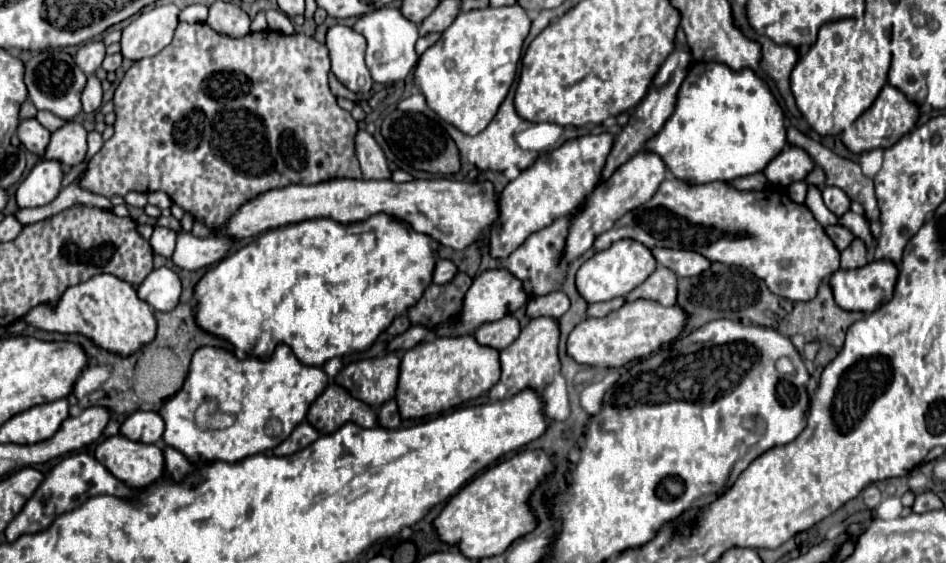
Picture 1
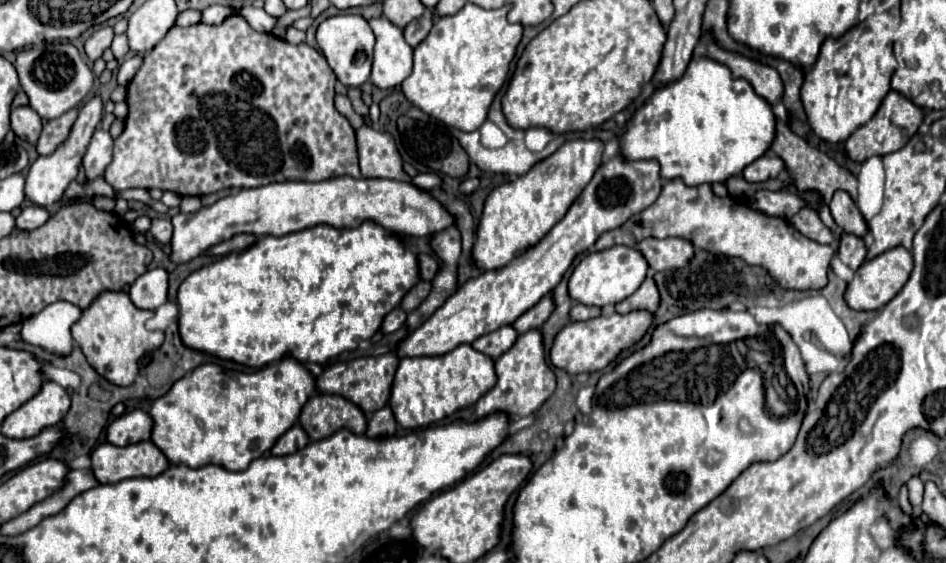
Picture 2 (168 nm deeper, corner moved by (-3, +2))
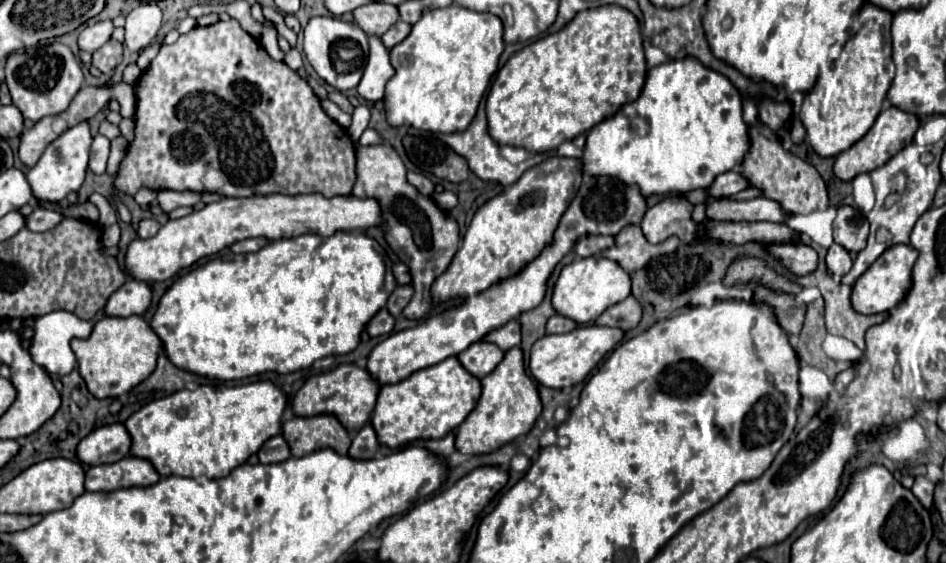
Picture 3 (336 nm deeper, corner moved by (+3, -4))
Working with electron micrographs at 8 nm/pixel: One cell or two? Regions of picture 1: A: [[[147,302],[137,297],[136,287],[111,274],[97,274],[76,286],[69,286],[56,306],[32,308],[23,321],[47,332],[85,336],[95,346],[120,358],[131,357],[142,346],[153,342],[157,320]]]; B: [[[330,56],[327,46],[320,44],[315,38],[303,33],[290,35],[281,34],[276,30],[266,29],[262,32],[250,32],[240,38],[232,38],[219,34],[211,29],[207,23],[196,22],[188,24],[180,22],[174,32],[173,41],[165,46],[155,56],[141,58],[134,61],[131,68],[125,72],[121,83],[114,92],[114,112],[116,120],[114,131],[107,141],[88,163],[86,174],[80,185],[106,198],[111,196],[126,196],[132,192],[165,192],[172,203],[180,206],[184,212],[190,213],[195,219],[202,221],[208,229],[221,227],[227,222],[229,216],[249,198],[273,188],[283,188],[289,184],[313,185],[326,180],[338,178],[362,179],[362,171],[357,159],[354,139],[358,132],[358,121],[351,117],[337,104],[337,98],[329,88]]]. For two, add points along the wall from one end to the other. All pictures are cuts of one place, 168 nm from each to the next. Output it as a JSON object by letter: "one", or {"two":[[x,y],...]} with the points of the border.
{"A":"one","B":"one"}

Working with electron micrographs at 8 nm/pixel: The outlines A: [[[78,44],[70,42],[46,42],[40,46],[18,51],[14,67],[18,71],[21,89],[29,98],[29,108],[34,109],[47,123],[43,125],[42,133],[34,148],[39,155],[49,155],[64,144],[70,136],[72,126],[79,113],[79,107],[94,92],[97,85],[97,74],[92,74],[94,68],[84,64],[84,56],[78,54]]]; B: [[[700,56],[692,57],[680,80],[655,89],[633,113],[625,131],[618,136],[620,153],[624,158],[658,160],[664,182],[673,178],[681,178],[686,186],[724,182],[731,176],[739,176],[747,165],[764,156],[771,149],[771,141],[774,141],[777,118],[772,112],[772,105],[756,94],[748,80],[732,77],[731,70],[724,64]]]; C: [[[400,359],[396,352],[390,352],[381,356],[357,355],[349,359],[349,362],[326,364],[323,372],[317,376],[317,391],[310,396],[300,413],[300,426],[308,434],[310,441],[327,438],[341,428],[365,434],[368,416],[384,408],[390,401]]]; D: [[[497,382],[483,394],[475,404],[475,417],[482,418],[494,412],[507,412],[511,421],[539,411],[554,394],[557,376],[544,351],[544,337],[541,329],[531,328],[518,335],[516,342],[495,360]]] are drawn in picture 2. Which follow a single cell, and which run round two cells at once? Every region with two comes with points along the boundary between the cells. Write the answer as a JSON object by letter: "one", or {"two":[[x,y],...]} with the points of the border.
{"A":{"two":[[78,107],[72,107],[47,121]]},"B":"one","C":{"two":[[317,391],[341,395],[353,402],[367,416]]},"D":"one"}

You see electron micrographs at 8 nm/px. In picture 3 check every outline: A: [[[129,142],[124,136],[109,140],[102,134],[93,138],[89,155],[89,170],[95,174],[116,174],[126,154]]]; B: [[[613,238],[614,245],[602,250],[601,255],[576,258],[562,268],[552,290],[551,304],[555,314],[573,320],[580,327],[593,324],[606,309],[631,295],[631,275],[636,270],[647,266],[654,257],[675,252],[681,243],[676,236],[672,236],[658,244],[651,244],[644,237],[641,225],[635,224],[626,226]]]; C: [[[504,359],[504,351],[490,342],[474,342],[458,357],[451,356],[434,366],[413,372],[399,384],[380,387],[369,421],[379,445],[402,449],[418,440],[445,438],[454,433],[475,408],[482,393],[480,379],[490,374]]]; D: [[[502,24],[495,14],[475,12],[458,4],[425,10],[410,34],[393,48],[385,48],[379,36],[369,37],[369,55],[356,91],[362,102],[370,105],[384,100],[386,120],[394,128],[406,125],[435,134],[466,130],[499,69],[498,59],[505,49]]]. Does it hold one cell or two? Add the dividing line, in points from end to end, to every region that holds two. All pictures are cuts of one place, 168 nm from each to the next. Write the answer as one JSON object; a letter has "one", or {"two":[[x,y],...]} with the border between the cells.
{"A":{"two":[[111,140],[106,161],[106,171]]},"B":{"two":[[601,255],[615,261],[630,275]]},"C":{"two":[[457,357],[459,363],[479,380]]},"D":{"two":[[389,49],[388,59],[393,68],[393,74],[385,83],[383,99]]}}

